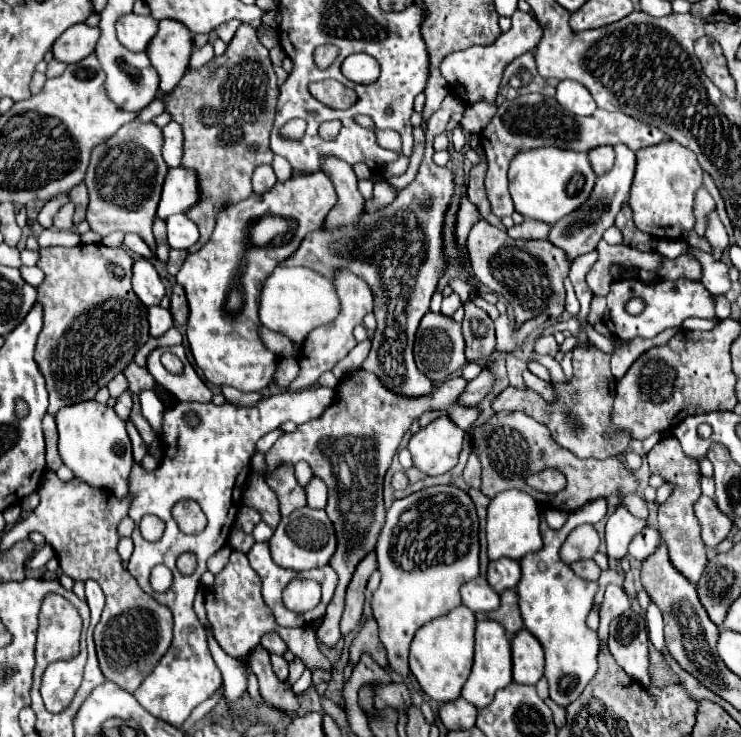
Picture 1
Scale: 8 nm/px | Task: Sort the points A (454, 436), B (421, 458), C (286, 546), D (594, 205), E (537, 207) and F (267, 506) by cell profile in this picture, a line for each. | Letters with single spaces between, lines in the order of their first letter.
A B
C
D
E
F

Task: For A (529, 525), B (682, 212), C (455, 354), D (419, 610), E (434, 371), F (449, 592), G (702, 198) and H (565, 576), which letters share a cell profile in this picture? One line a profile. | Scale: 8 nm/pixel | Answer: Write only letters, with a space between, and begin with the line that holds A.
A
B
C E
D F
G
H

